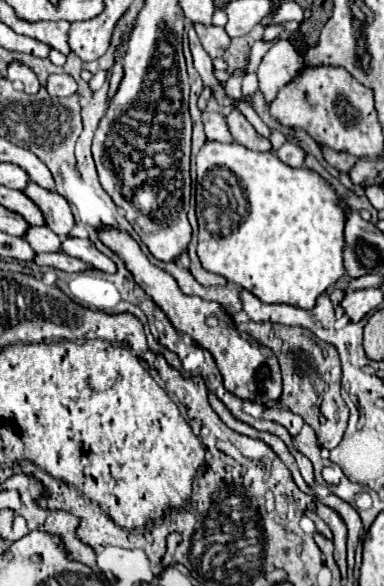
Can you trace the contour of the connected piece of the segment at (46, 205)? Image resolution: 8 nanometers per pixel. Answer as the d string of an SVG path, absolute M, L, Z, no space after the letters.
M32 180L24 188L24 194L42 210L44 222L52 232L56 232L60 238L70 234L70 230L74 226L74 216L72 216L70 206L64 196L60 196L58 192L46 190Z

